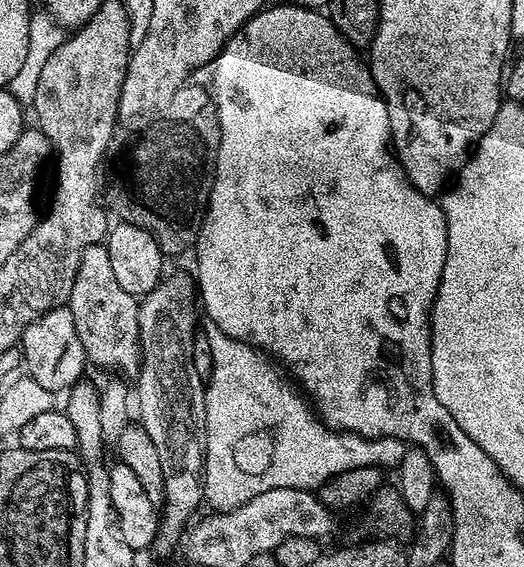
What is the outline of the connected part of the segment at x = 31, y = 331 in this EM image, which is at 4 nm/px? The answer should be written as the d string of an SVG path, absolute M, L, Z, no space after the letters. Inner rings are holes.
M67 306L50 310L42 314L42 318L27 324L20 336L18 348L24 351L27 375L38 382L38 386L53 394L67 393L75 384L81 383L84 364L89 363L88 355L82 351L80 339L74 330L74 314L70 314Z

